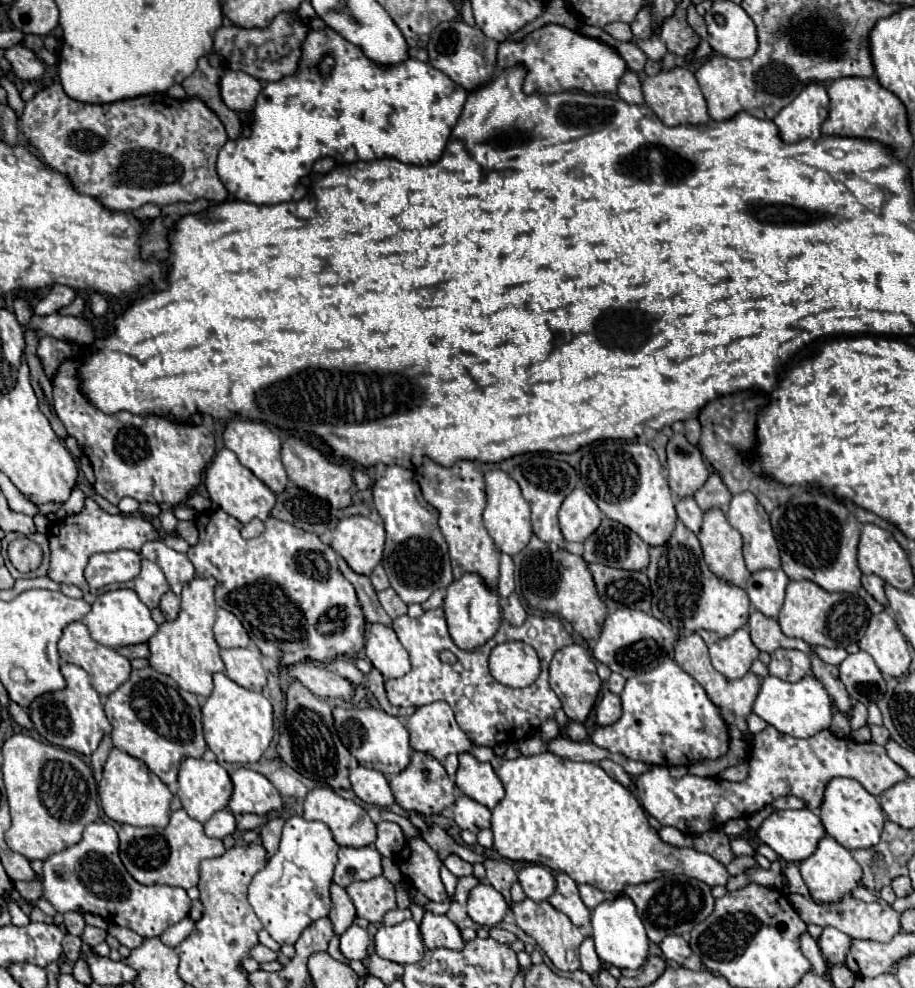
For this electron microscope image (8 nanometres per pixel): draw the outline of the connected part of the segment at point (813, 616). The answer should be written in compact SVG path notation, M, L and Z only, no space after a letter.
M810 580L788 582L786 600L778 614L778 624L786 636L826 648L848 648L858 642L866 632L868 620L870 610L858 594L830 594Z

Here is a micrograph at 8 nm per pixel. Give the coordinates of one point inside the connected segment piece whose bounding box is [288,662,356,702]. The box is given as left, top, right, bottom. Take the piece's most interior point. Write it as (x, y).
(325, 684)

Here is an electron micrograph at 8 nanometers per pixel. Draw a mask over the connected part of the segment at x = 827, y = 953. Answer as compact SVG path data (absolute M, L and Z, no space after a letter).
M826 926L822 936L818 938L818 944L820 944L820 950L826 958L828 964L844 964L846 962L846 954L850 950L850 944L852 944L852 938L846 936L844 932L832 928L832 926Z

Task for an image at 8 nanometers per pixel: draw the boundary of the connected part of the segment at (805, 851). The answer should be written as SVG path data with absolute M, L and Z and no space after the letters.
M776 810L756 830L756 838L768 844L786 862L808 858L824 836L820 818L808 810Z

